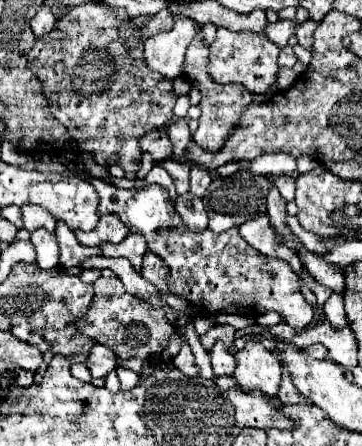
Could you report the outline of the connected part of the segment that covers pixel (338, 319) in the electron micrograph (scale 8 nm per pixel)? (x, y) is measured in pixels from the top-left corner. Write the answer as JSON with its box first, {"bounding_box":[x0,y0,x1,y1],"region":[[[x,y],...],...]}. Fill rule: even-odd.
{"bounding_box":[324,293,346,329],"region":[[[334,293],[328,297],[328,301],[324,303],[324,313],[326,313],[326,319],[332,327],[336,329],[342,329],[346,327],[346,313],[344,313],[344,297]]]}

